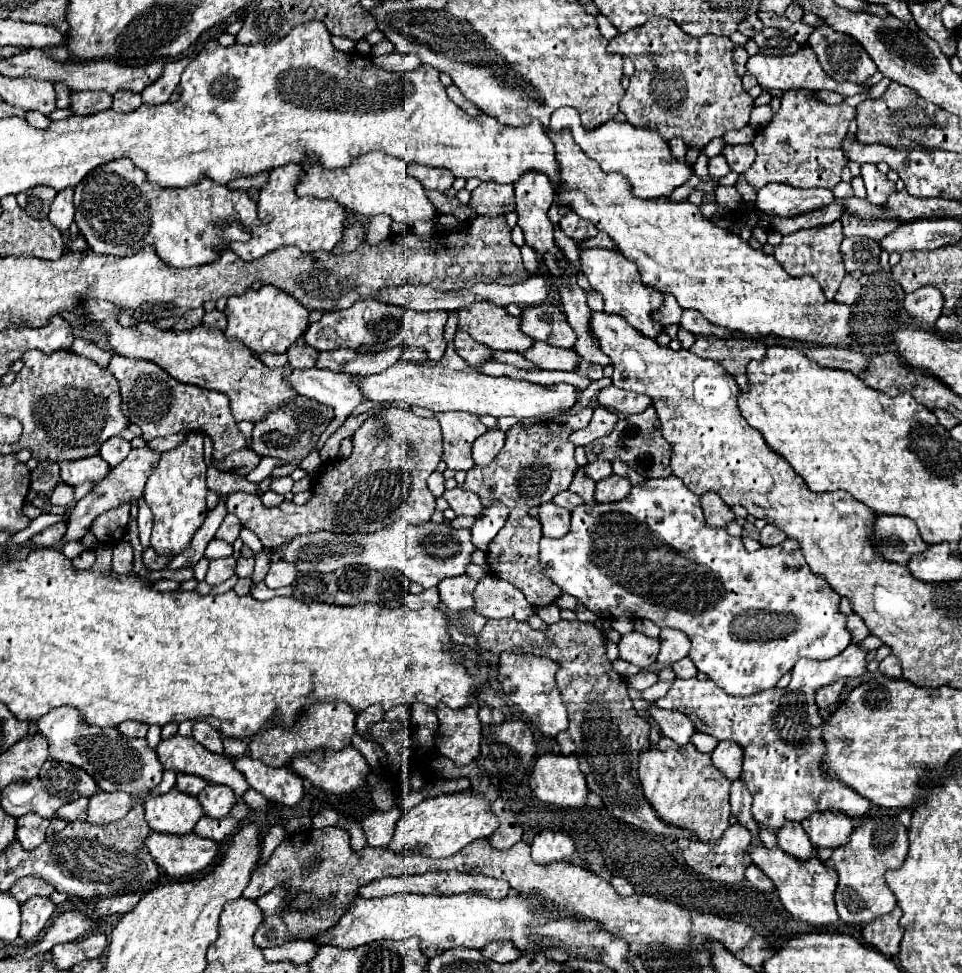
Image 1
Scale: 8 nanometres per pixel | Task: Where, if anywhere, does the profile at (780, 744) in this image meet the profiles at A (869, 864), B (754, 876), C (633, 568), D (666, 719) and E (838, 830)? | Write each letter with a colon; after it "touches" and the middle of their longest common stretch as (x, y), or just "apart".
A: touches (866, 815)
B: apart
C: touches (734, 695)
D: touches (678, 711)
E: touches (829, 811)

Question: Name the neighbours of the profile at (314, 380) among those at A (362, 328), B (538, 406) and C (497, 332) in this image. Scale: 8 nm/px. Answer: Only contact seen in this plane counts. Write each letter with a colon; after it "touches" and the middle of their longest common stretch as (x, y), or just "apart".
A: apart
B: touches (361, 387)
C: apart

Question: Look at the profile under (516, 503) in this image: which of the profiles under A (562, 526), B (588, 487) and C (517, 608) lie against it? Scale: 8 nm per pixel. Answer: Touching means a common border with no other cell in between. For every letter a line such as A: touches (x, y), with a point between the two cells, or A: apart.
A: touches (540, 526)
B: touches (572, 478)
C: touches (515, 587)

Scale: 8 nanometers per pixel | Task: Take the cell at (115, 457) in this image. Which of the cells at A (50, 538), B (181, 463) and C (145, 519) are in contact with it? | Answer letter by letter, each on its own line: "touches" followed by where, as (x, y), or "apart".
A: apart
B: apart
C: apart

